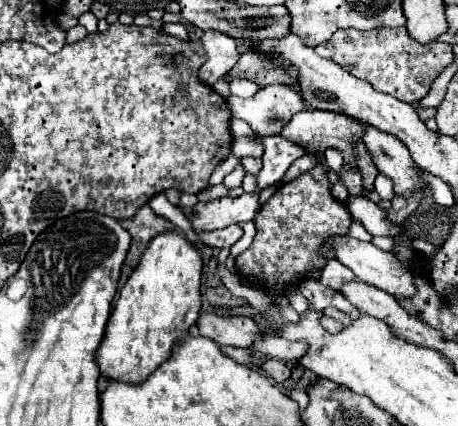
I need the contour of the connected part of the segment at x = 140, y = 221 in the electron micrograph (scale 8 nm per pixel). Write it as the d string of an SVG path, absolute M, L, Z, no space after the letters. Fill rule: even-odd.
M149 206L139 208L137 216L127 218L127 220L119 220L119 224L131 234L131 248L129 248L127 258L125 258L125 264L131 268L137 266L143 248L149 244L149 240L153 236L157 236L163 230L173 228L173 224L169 220L157 216Z

